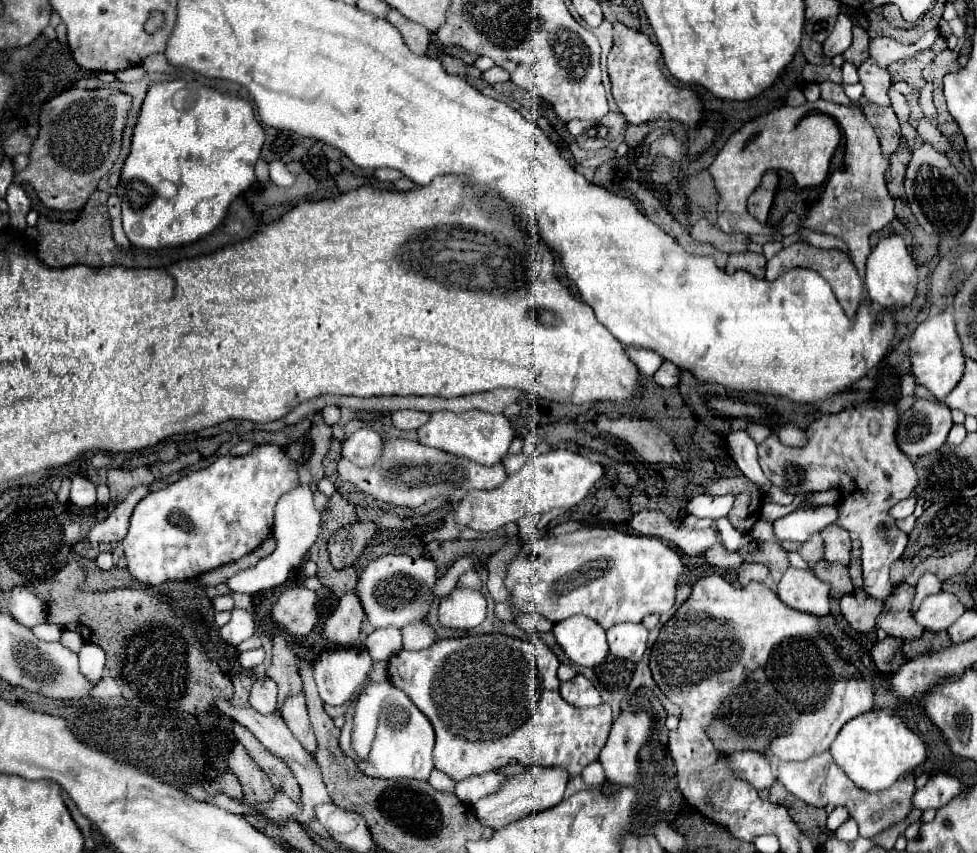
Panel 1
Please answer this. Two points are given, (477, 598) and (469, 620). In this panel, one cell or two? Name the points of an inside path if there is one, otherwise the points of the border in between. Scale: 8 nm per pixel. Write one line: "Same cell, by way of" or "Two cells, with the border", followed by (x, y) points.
Same cell, by way of (472, 609)

